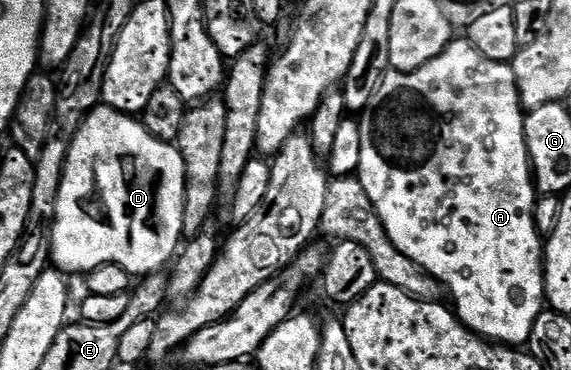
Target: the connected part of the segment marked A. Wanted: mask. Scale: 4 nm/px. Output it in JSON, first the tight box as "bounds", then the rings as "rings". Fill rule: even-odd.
{"bounds":[356,41,546,345],"rings":[[[452,41],[440,57],[428,61],[428,65],[415,71],[391,70],[384,77],[380,89],[376,89],[365,111],[361,112],[358,123],[360,165],[356,177],[364,185],[364,193],[368,193],[368,197],[374,202],[374,211],[380,217],[392,245],[396,245],[396,249],[400,249],[400,253],[404,253],[408,261],[416,261],[416,265],[427,271],[445,290],[446,287],[450,290],[450,295],[454,298],[453,310],[469,331],[499,345],[529,344],[532,325],[544,310],[546,298],[546,287],[542,283],[544,239],[538,234],[534,224],[534,207],[538,204],[540,195],[534,182],[534,168],[530,166],[530,154],[524,137],[525,124],[526,115],[520,101],[513,66],[484,57],[484,53],[480,53],[468,41]]]}

